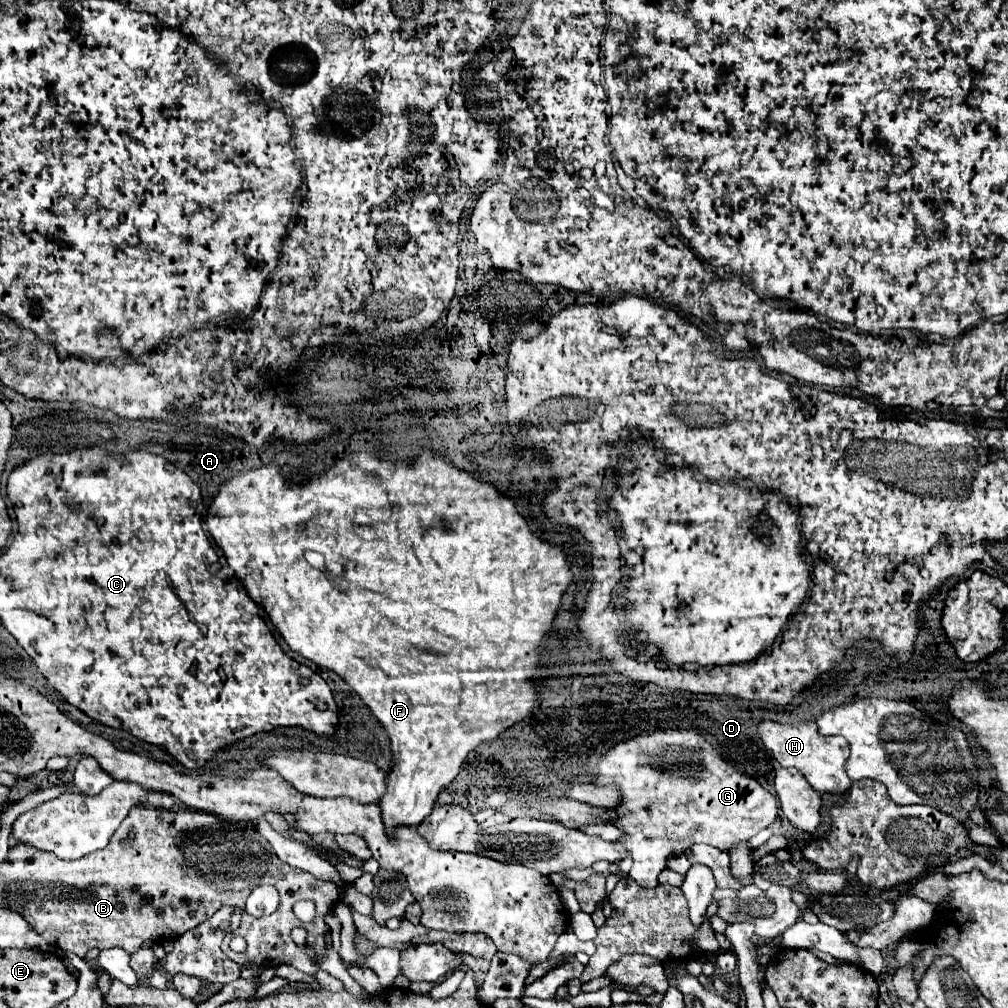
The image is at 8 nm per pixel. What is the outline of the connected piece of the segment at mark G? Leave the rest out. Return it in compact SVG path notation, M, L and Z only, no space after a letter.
M658 730L656 734L644 734L610 746L600 756L600 776L594 784L616 784L624 792L624 804L616 808L620 814L616 826L628 834L620 842L632 852L636 862L630 870L630 878L644 888L658 886L658 874L666 868L670 856L686 852L694 844L708 844L728 852L736 844L746 842L760 830L768 828L778 816L776 798L754 778L736 772L736 768L724 762L694 730Z

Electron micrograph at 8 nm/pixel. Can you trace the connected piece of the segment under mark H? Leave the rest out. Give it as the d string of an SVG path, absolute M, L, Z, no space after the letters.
M762 722L758 726L758 734L762 736L764 746L774 754L780 766L796 768L818 792L842 794L850 790L852 780L846 774L844 762L850 754L850 746L842 736L822 736L816 728L816 722L798 722L796 726L778 724L778 722Z

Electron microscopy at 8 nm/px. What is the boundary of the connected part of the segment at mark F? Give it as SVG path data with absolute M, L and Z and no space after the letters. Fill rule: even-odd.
M368 444L368 446L362 448L360 452L352 452L348 458L344 458L344 460L338 462L338 464L334 464L334 466L332 466L326 474L322 474L320 478L310 480L308 484L302 484L302 486L292 486L292 484L288 484L286 480L282 480L282 476L280 476L280 472L278 472L278 466L272 462L272 464L262 466L262 468L258 468L258 470L244 472L244 474L240 474L238 478L232 478L232 480L228 480L226 484L222 484L222 486L220 486L220 492L214 496L212 506L210 506L210 510L208 510L206 528L208 528L208 532L212 534L212 538L216 540L216 544L222 548L222 552L224 552L224 556L226 556L230 568L234 570L234 574L238 576L238 580L244 584L244 588L246 588L250 600L254 600L258 606L262 606L262 610L268 614L270 622L272 622L272 624L276 626L276 630L282 634L282 638L286 640L286 644L288 644L296 654L300 654L300 656L306 658L306 660L312 660L312 662L318 664L320 668L334 670L344 682L350 684L350 688L360 696L360 700L364 702L364 706L368 706L370 712L372 712L372 714L378 718L378 722L384 726L384 730L386 730L386 734L388 734L388 740L390 740L392 766L390 766L390 772L388 772L388 776L386 776L386 792L384 792L384 796L380 798L378 806L382 808L382 820L384 820L384 826L386 826L386 832L388 832L388 834L392 834L392 830L394 830L394 828L400 828L400 826L418 826L418 824L422 824L422 820L432 812L432 808L434 808L434 804L436 804L436 800L438 800L438 794L458 776L458 770L460 770L462 762L466 760L466 756L468 756L478 744L482 744L484 740L494 740L498 734L502 734L504 730L508 730L510 726L514 726L518 720L526 718L528 712L532 710L532 706L534 706L534 702L536 702L536 698L538 698L538 690L536 690L536 684L538 684L538 682L536 682L536 680L530 680L528 676L530 676L532 672L538 670L538 668L536 668L536 662L540 660L540 656L542 656L542 652L544 652L544 648L542 648L540 644L544 642L544 634L546 634L546 632L550 630L550 626L552 626L552 620L554 620L554 616L556 616L556 610L558 610L558 606L560 606L560 598L562 598L564 590L566 590L568 584L572 582L570 562L566 560L564 550L562 550L560 546L544 544L542 540L538 540L538 538L528 530L526 520L518 514L518 510L516 510L516 506L514 506L514 500L510 500L508 496L502 496L492 484L478 482L470 472L462 472L462 470L454 468L450 460L432 454L432 450L422 450L422 454L418 456L416 462L412 462L412 464L408 464L408 466L402 464L402 462L394 464L392 460L382 458L382 456L380 456L380 450L374 450L374 448ZM306 550L316 550L316 552L324 554L324 558L326 558L326 568L324 568L324 570L312 568L312 566L308 564L308 560L304 558L304 552L306 552Z

